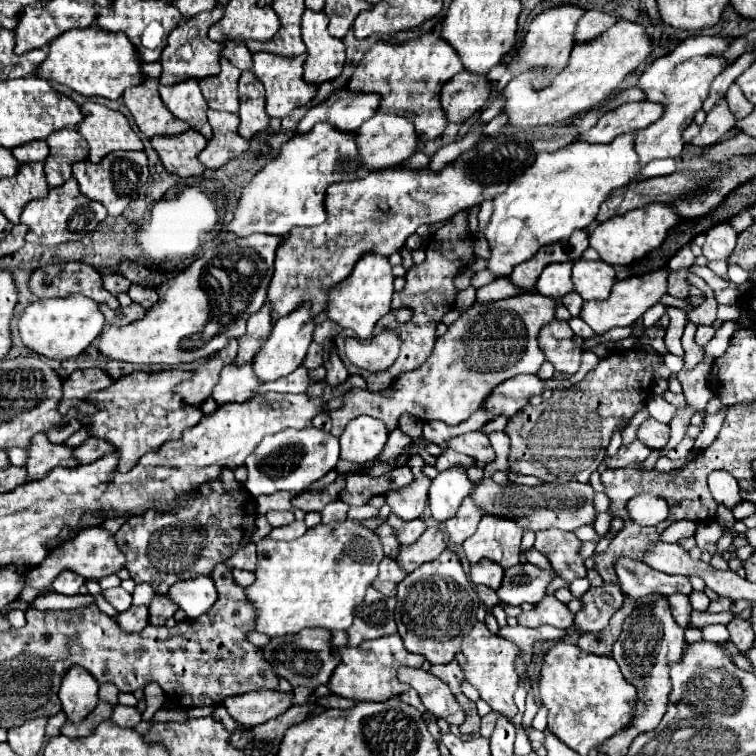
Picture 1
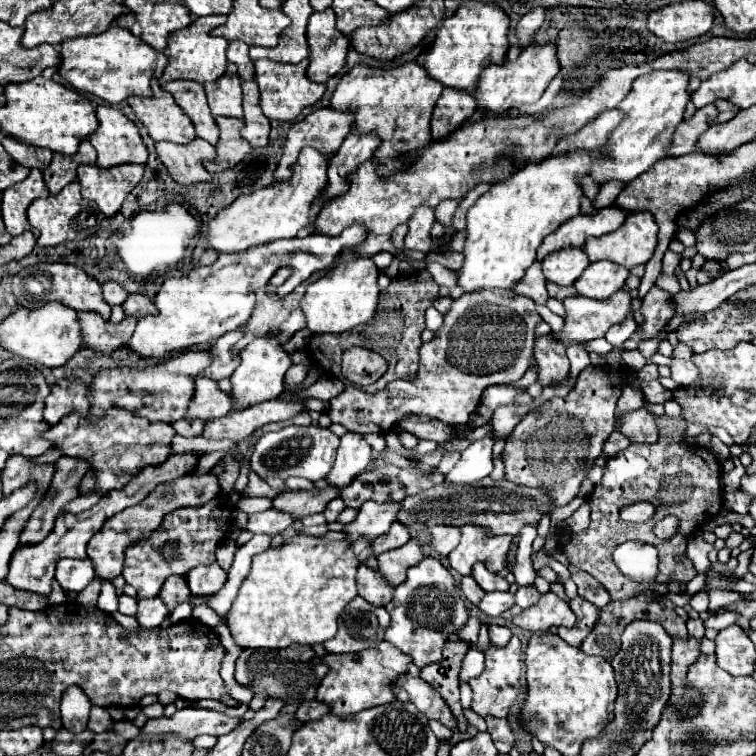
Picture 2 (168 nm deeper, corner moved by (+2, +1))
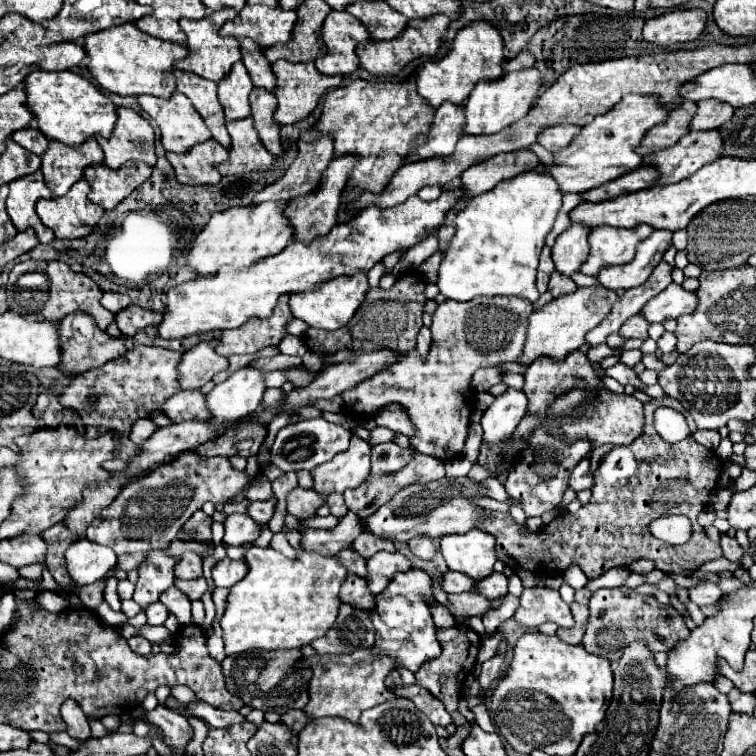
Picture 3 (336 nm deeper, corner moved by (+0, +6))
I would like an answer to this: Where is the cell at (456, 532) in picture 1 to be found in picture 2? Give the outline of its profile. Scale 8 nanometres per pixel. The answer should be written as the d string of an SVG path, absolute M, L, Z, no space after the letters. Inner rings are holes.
M432 526L432 546L440 556L448 556L460 542L460 528L458 526Z

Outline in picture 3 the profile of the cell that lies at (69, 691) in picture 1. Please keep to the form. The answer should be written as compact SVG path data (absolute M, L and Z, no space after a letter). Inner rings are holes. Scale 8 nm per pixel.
M68 699L64 705L62 705L62 719L66 723L66 733L70 737L74 737L76 741L84 743L90 739L90 725L88 725L88 719L86 715L82 713L82 709L78 707L76 701Z

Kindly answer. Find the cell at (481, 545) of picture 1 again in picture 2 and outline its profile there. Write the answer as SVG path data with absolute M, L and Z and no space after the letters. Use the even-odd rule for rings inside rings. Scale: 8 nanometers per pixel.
M464 526L460 532L460 544L448 554L450 566L454 570L468 576L476 560L486 562L492 572L502 572L506 568L506 554L512 538L488 534L482 526Z

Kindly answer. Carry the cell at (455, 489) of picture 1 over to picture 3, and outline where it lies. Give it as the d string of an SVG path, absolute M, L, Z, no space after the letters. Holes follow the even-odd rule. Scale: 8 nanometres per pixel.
M508 387L502 395L494 399L494 403L482 415L484 441L496 445L514 433L516 425L524 417L528 407L528 397L522 389Z

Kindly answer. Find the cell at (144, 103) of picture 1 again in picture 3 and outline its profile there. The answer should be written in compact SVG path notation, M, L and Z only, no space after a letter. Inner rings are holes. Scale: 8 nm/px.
M176 91L166 101L152 95L140 95L138 101L142 109L158 123L166 151L186 153L194 145L212 139L212 133L204 125L202 117L182 93Z

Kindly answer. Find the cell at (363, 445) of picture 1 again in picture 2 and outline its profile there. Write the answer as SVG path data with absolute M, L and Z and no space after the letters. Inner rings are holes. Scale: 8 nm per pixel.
M346 432L340 438L336 462L328 474L330 484L336 488L346 488L360 472L364 472L372 462L372 448L362 434Z

